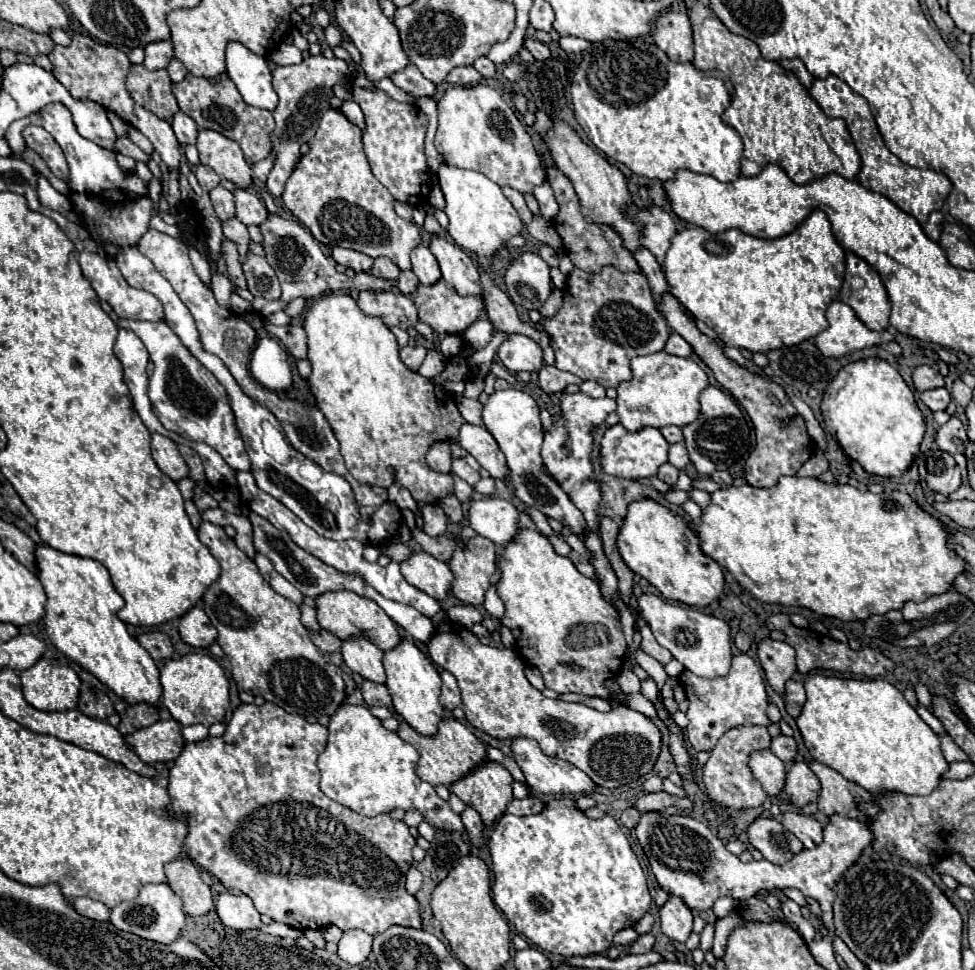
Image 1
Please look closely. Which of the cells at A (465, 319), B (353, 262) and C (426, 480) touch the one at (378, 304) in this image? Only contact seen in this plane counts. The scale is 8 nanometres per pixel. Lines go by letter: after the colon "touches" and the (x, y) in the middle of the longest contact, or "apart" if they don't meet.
A: touches (415, 307)
B: apart
C: touches (371, 315)

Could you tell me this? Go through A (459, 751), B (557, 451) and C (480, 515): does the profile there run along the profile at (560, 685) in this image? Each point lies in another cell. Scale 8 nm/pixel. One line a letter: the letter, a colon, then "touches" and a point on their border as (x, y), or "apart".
A: apart
B: touches (604, 598)
C: touches (513, 537)

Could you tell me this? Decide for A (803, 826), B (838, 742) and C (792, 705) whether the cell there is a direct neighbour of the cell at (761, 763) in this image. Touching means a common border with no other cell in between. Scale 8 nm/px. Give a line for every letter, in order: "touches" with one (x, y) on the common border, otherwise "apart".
A: apart
B: apart
C: apart

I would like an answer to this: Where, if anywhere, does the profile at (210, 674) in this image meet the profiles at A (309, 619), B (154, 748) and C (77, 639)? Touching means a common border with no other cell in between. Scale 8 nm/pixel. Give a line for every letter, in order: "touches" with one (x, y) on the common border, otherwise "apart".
A: apart
B: touches (175, 720)
C: touches (160, 685)

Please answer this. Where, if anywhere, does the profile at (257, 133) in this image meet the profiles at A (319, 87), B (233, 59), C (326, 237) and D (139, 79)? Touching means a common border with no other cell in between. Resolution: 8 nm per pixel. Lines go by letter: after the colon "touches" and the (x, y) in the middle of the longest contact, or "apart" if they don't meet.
A: touches (272, 129)
B: touches (243, 98)
C: apart
D: touches (174, 96)

